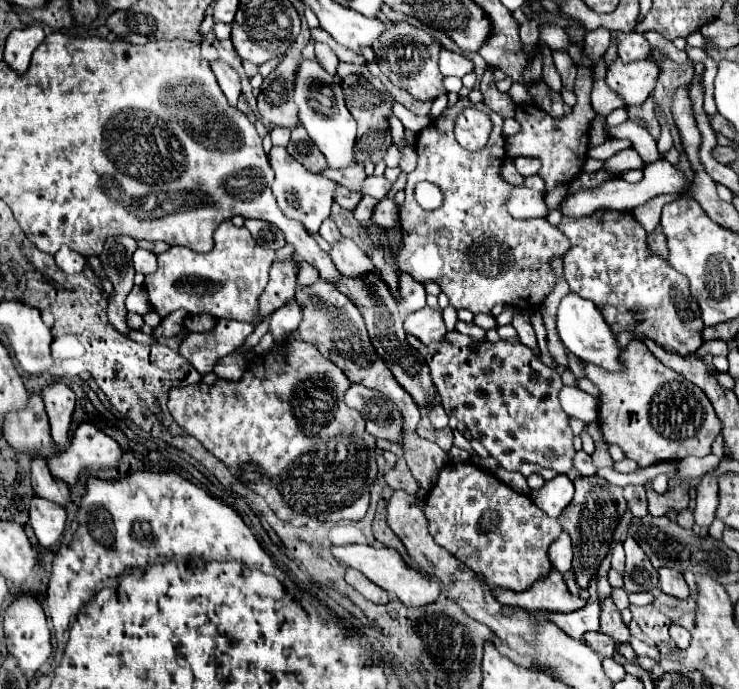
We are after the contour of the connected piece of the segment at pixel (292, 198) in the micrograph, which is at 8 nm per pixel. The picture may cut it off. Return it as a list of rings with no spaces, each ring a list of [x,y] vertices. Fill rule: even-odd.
[[[273,147],[269,153],[269,163],[275,171],[275,183],[273,183],[273,195],[277,199],[277,205],[287,217],[303,221],[309,233],[317,233],[323,219],[329,217],[331,203],[333,203],[333,189],[337,183],[331,179],[325,179],[319,173],[307,171],[303,165],[299,165],[283,147]]]

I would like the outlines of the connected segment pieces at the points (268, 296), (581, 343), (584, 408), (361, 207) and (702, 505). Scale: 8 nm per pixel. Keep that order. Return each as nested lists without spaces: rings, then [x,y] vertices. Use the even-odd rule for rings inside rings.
[[[287,259],[283,263],[275,261],[271,265],[269,283],[267,283],[265,291],[259,297],[261,315],[273,313],[275,309],[283,307],[289,299],[293,299],[295,289],[297,289],[295,275],[297,275],[297,263],[293,259]]]
[[[567,293],[561,299],[559,309],[557,309],[557,331],[559,331],[563,345],[573,355],[577,355],[581,361],[595,363],[595,365],[599,365],[607,371],[621,369],[621,365],[619,365],[619,345],[615,341],[615,335],[609,331],[609,325],[605,323],[603,315],[599,313],[599,309],[591,301],[579,297],[577,293]]]
[[[563,385],[563,389],[559,391],[559,401],[561,401],[563,411],[569,417],[581,419],[583,423],[597,421],[597,411],[599,411],[597,407],[599,407],[599,403],[589,393],[585,393],[585,391],[577,389],[577,387]]]
[[[363,197],[363,199],[359,201],[359,205],[353,209],[353,215],[355,215],[355,219],[357,219],[361,225],[367,225],[367,221],[369,221],[369,217],[371,217],[371,209],[373,209],[375,203],[377,203],[377,201],[375,201],[373,197]]]
[[[713,473],[703,475],[701,483],[697,485],[697,509],[695,509],[695,523],[701,527],[709,527],[715,519],[719,505],[717,497],[717,477]]]

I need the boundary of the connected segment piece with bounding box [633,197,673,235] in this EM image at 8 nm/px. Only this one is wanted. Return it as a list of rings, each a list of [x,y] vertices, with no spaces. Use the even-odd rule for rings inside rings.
[[[653,197],[651,201],[647,201],[641,207],[633,209],[635,221],[639,221],[639,225],[647,231],[647,235],[659,225],[659,217],[661,217],[661,209],[667,201],[673,201],[671,197]]]

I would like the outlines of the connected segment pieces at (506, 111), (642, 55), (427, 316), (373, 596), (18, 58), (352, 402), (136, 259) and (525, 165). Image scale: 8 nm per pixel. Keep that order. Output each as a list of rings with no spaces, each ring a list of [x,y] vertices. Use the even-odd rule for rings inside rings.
[[[491,69],[483,75],[481,83],[479,83],[479,91],[483,93],[483,103],[487,103],[495,113],[499,113],[501,117],[513,117],[515,111],[515,103],[507,93],[501,93],[495,83],[493,83],[493,75]]]
[[[611,31],[611,39],[617,39],[617,53],[619,53],[619,59],[623,63],[647,59],[649,53],[651,53],[649,41],[637,31],[633,31],[633,33]]]
[[[423,307],[417,313],[411,313],[411,317],[405,319],[405,331],[409,335],[415,335],[423,345],[441,341],[447,333],[441,313],[431,307]]]
[[[347,569],[345,573],[345,581],[355,587],[367,601],[373,601],[377,605],[387,605],[389,603],[389,595],[387,591],[383,591],[381,587],[377,587],[375,583],[371,583],[363,573],[355,571],[355,569]]]
[[[31,25],[25,29],[17,29],[7,37],[5,45],[5,63],[11,65],[11,69],[25,73],[31,61],[31,53],[45,41],[45,31],[41,25]]]
[[[351,385],[345,393],[347,407],[361,413],[367,423],[367,431],[373,437],[397,443],[401,437],[401,413],[395,403],[377,389],[363,385]]]
[[[137,249],[133,253],[133,265],[135,265],[137,273],[149,275],[149,273],[155,273],[155,269],[157,269],[157,257],[155,257],[155,253],[151,253],[147,249]]]
[[[517,157],[513,163],[515,163],[517,171],[519,171],[523,177],[535,175],[535,173],[539,171],[539,161],[533,159],[533,157]]]

